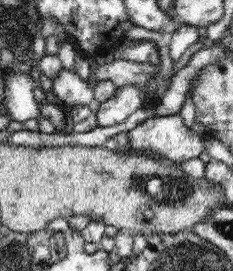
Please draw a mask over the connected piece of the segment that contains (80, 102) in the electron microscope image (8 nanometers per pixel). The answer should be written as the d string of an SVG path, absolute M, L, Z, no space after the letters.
M61 69L54 82L52 99L59 99L67 106L89 106L95 100L94 88L85 78L81 79L74 70Z

